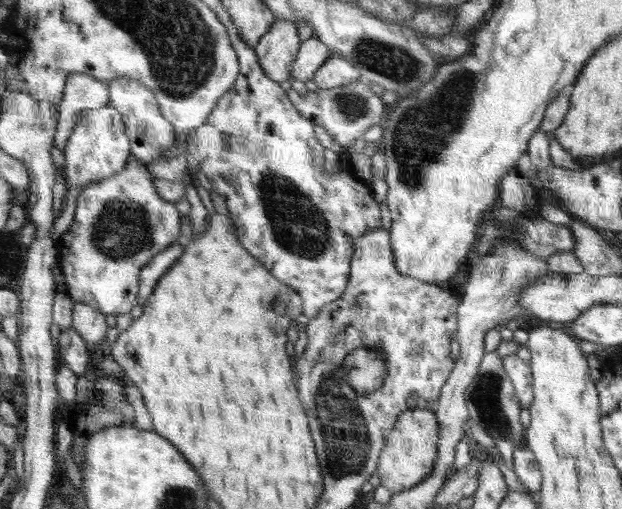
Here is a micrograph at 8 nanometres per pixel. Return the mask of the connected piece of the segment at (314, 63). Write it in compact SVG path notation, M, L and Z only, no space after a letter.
M313 36L302 41L299 52L297 53L297 58L291 67L291 78L306 83L306 81L311 80L314 77L314 73L319 70L330 57L329 48L321 42L319 38Z

